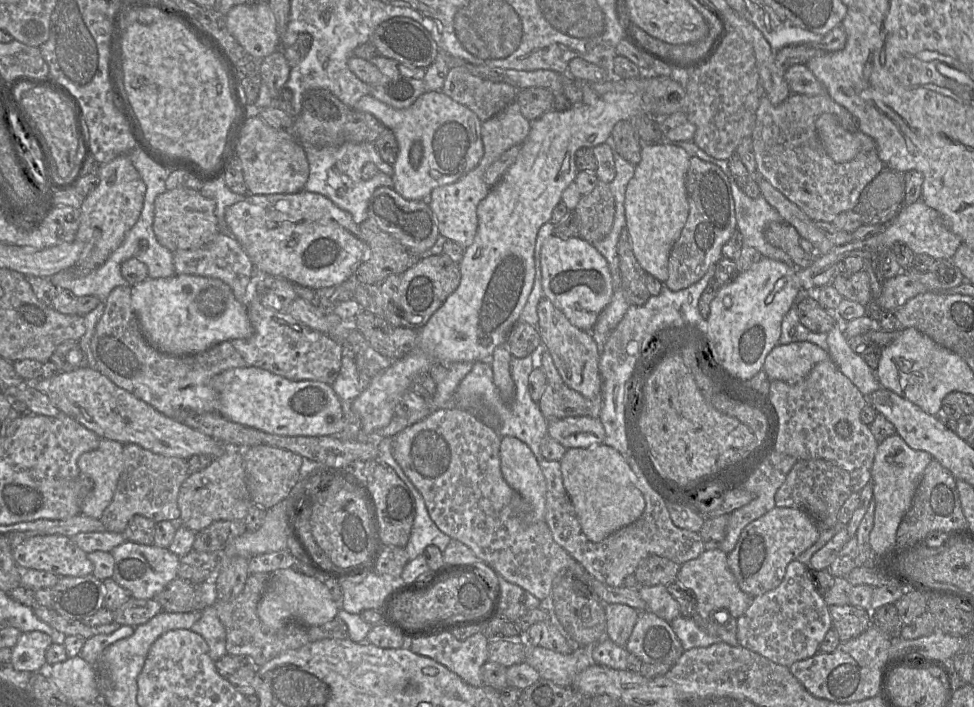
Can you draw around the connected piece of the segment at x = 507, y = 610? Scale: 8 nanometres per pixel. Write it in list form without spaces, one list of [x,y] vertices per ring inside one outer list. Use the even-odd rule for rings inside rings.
[[[497,573],[498,586],[495,616],[515,622],[529,610],[538,608],[542,601],[520,586],[508,582]]]

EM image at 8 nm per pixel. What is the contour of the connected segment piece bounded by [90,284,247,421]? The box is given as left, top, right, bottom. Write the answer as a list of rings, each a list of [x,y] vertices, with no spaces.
[[[128,284],[115,287],[108,295],[90,347],[97,371],[118,387],[176,421],[182,412],[217,413],[219,400],[211,386],[212,378],[229,369],[247,367],[230,341],[223,341],[204,352],[186,356],[169,355],[152,347],[143,336],[133,311],[131,286]]]

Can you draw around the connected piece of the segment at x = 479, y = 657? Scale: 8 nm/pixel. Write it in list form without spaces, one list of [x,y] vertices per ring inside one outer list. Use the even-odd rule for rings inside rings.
[[[451,632],[412,639],[410,650],[429,657],[457,674],[465,683],[484,686],[482,666],[488,661],[486,636],[479,632],[459,640]]]

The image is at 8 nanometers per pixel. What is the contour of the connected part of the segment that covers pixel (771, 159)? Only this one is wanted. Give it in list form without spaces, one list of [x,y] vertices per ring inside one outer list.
[[[759,83],[757,90],[759,106],[751,138],[758,173],[789,201],[797,205],[812,221],[831,223],[839,214],[853,210],[862,191],[886,169],[886,166],[879,158],[877,151],[874,150],[860,153],[851,161],[836,163],[826,153],[815,126],[815,122],[821,114],[830,113],[838,118],[845,129],[855,132],[859,129],[851,113],[836,103],[828,94],[809,96],[793,93],[783,103],[773,105],[762,84]]]

